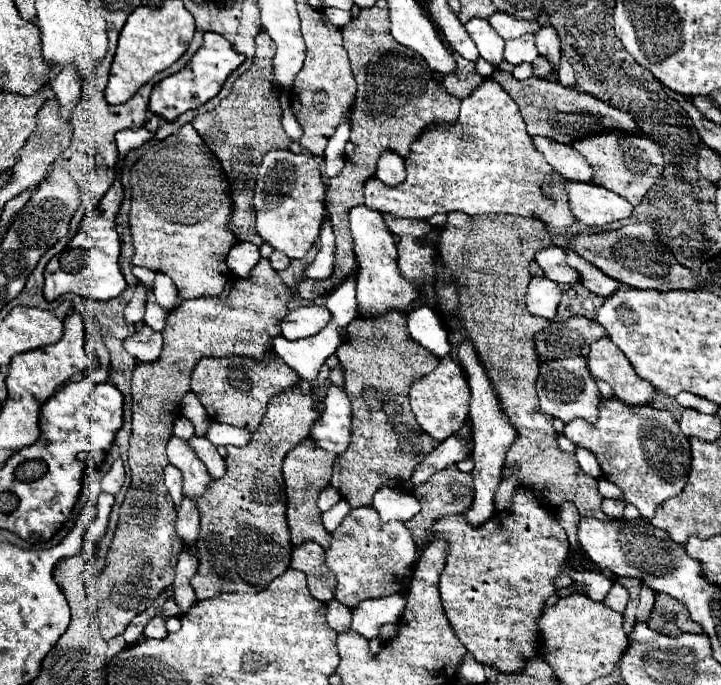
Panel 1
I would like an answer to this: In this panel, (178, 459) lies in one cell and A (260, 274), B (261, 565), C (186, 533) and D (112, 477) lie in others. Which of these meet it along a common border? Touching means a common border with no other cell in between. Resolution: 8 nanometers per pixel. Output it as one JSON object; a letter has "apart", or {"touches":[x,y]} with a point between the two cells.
{"A":{"touches":[165,448]},"B":{"touches":[205,491]},"C":{"touches":[189,498]},"D":"apart"}

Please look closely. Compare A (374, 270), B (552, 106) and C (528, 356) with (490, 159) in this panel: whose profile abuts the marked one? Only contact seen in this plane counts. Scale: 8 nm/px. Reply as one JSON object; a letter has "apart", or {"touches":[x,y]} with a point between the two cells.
{"A":{"touches":[372,209]},"B":{"touches":[515,103]},"C":{"touches":[505,213]}}

